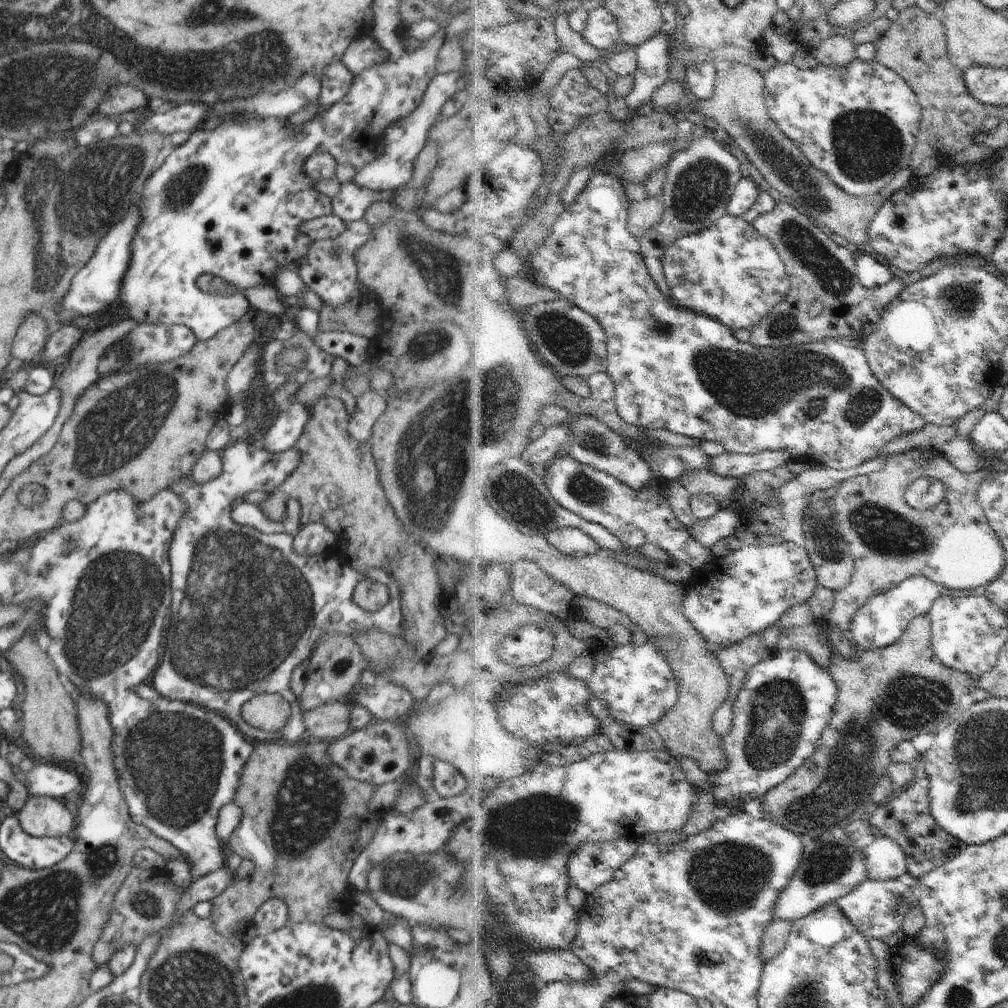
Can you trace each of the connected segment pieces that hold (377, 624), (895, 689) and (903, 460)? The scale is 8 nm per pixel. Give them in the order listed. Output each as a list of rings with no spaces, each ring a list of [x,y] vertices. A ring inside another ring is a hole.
[[[244,441],[229,444],[221,452],[223,472],[205,485],[196,485],[189,475],[175,481],[170,490],[187,504],[187,513],[175,530],[169,550],[171,564],[171,618],[164,633],[163,650],[170,660],[161,660],[149,682],[166,698],[179,700],[186,704],[202,706],[210,712],[221,713],[227,717],[246,739],[258,744],[262,741],[296,742],[308,738],[303,721],[304,711],[299,698],[290,689],[292,670],[303,660],[309,658],[315,644],[327,632],[349,635],[370,632],[370,628],[391,633],[394,638],[404,635],[404,618],[401,611],[401,596],[397,581],[385,570],[372,569],[370,578],[388,586],[390,602],[380,608],[372,618],[364,614],[362,608],[352,606],[352,588],[364,578],[362,573],[354,570],[348,560],[330,560],[329,553],[307,557],[299,555],[293,549],[293,536],[286,533],[267,535],[249,527],[238,524],[231,515],[237,501],[245,494],[258,492],[271,493],[281,482],[289,477],[298,466],[300,453],[292,448],[282,452],[271,453]],[[260,693],[278,693],[291,706],[291,713],[286,724],[277,731],[266,732],[245,722],[242,718],[242,705]]]
[[[927,615],[914,619],[909,631],[892,646],[875,651],[860,646],[859,649],[861,656],[858,659],[832,657],[829,671],[840,685],[840,696],[836,714],[826,727],[826,737],[822,739],[817,754],[785,783],[773,788],[766,798],[761,798],[763,802],[758,802],[759,815],[772,818],[799,835],[808,834],[816,838],[836,829],[845,831],[856,820],[871,814],[874,809],[873,792],[882,776],[889,774],[894,749],[914,740],[918,734],[935,734],[944,724],[952,723],[960,708],[960,698],[970,688],[968,673],[942,664],[933,651],[931,622]]]
[[[910,449],[896,453],[882,470],[872,473],[872,476],[850,478],[836,496],[834,512],[836,524],[842,522],[842,534],[855,558],[856,572],[844,590],[834,592],[834,607],[826,618],[828,623],[850,633],[853,620],[870,599],[898,588],[912,577],[926,577],[941,586],[944,592],[952,594],[970,593],[978,586],[989,585],[1005,567],[1005,550],[978,500],[979,486],[976,474],[963,473],[935,449]],[[922,477],[941,480],[947,491],[945,499],[936,507],[918,511],[907,501],[907,492]]]

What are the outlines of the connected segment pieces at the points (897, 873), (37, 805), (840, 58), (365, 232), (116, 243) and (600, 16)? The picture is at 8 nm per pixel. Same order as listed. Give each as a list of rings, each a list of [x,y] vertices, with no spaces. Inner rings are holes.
[[[877,837],[866,847],[869,876],[877,881],[904,879],[910,875],[905,848],[892,837]]]
[[[28,794],[24,806],[17,813],[21,827],[27,835],[33,837],[63,837],[72,835],[74,812],[64,806],[59,799],[44,799]]]
[[[836,35],[825,40],[822,46],[812,53],[820,64],[843,67],[857,59],[856,52],[858,50],[856,50],[856,47],[857,45],[854,44],[852,38]]]
[[[364,219],[348,223],[347,230],[334,240],[318,239],[311,244],[307,257],[302,260],[298,275],[312,293],[316,293],[320,300],[334,308],[342,308],[350,298],[357,293],[359,280],[357,279],[357,249],[365,245],[373,235],[373,226]]]
[[[134,214],[130,220],[122,220],[116,224],[116,228],[112,228],[106,238],[95,248],[93,257],[79,270],[72,278],[70,290],[62,299],[62,308],[59,309],[59,319],[61,326],[72,325],[72,320],[78,316],[88,316],[92,313],[100,313],[108,308],[117,308],[117,304],[121,303],[121,284],[126,269],[129,267],[130,260],[130,240],[136,232],[136,226],[140,222],[140,216]]]
[[[606,7],[590,12],[590,18],[582,36],[606,55],[618,48],[626,47],[618,17]]]

